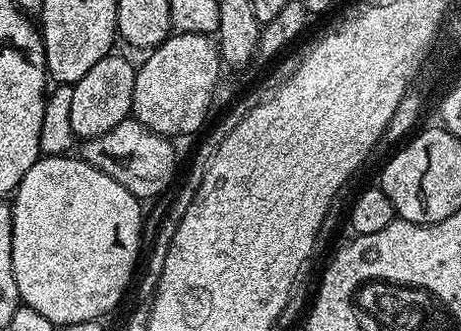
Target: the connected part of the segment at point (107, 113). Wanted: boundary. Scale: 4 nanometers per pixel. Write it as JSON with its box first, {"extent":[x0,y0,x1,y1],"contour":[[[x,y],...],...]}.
{"extent":[69,52,136,140],"contour":[[[112,52],[97,60],[97,64],[93,64],[93,68],[89,68],[89,72],[85,72],[85,76],[81,76],[81,80],[71,86],[73,105],[69,121],[73,123],[76,139],[86,140],[101,136],[109,132],[109,128],[117,128],[121,120],[129,117],[136,69],[134,61],[131,63],[118,52]]]}

